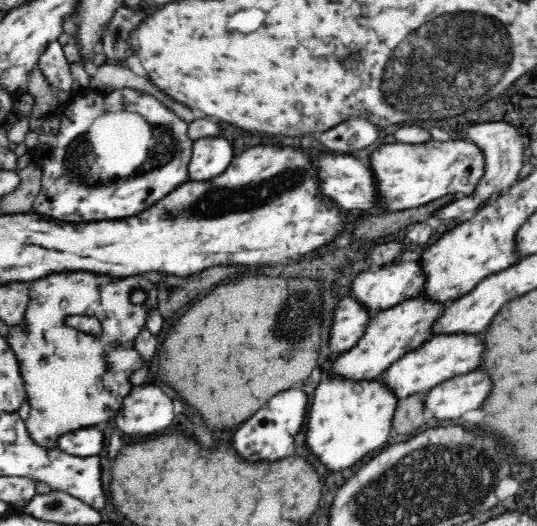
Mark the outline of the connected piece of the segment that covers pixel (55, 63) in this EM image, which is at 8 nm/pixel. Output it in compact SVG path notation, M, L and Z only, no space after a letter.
M50 42L42 57L38 60L38 68L52 90L71 92L73 77L69 68L62 46L56 42Z

